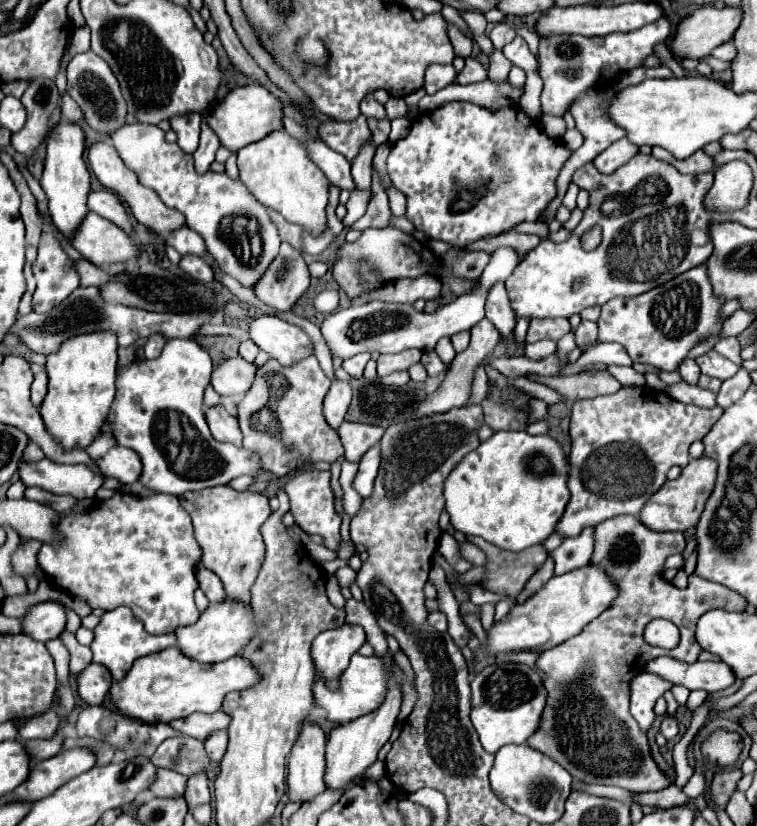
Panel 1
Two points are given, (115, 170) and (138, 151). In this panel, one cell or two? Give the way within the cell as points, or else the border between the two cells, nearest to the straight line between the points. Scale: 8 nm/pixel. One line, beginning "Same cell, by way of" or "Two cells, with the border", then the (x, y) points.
Two cells, with the border (108, 138), (118, 150), (124, 163), (137, 175), (138, 181), (142, 185), (153, 189), (164, 202), (164, 205), (177, 209), (184, 217)

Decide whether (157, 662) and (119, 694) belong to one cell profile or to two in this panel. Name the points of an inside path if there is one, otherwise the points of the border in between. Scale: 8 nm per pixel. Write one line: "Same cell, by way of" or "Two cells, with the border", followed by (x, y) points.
Same cell, by way of (136, 677)

